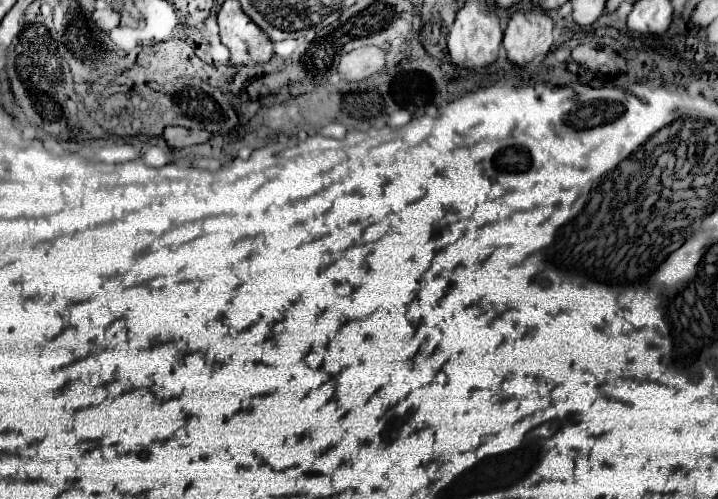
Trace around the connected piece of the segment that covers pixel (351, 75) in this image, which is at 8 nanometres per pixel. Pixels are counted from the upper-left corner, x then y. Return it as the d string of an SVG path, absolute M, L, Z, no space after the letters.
M361 47L339 59L337 73L343 75L345 81L363 81L369 75L377 73L385 65L385 51L379 47Z

